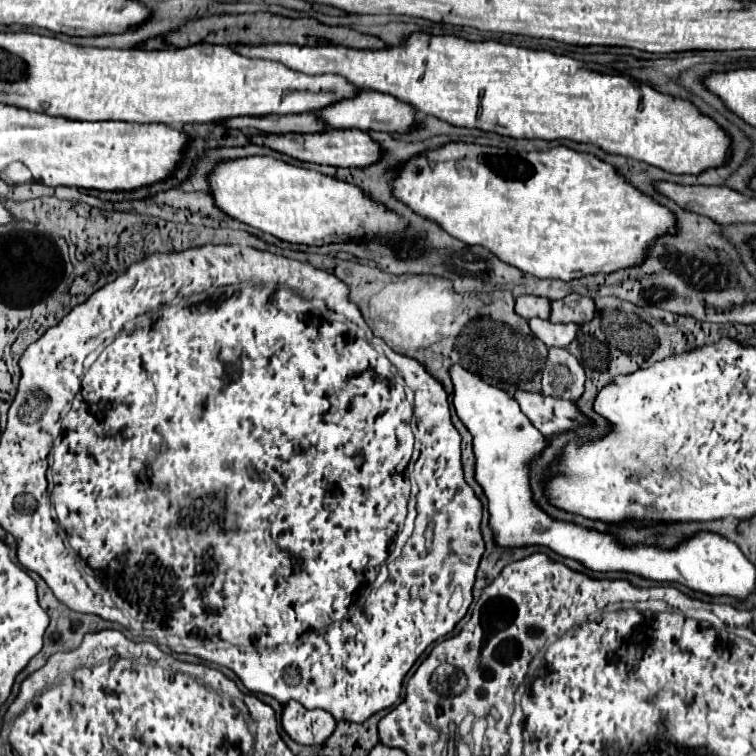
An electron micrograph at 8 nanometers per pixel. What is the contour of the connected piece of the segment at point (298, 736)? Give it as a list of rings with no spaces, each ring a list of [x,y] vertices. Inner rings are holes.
[[[299,701],[283,705],[283,731],[299,745],[317,745],[329,739],[335,729],[335,719],[323,709],[305,709]]]

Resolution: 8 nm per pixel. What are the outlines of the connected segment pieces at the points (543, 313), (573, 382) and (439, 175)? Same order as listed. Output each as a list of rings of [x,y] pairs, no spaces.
[[[519,295],[515,299],[515,311],[523,317],[523,319],[547,319],[549,317],[549,299],[545,297],[535,297],[535,295]]]
[[[549,347],[547,363],[541,379],[541,393],[575,401],[583,393],[585,371],[581,363],[561,347]]]
[[[447,143],[441,149],[427,151],[399,169],[393,181],[393,193],[415,213],[433,217],[443,229],[467,245],[485,245],[501,261],[545,279],[571,281],[585,275],[613,273],[619,269],[639,267],[651,245],[665,237],[677,235],[677,217],[635,189],[613,165],[593,153],[577,153],[569,147],[549,151],[501,151],[499,147]]]

